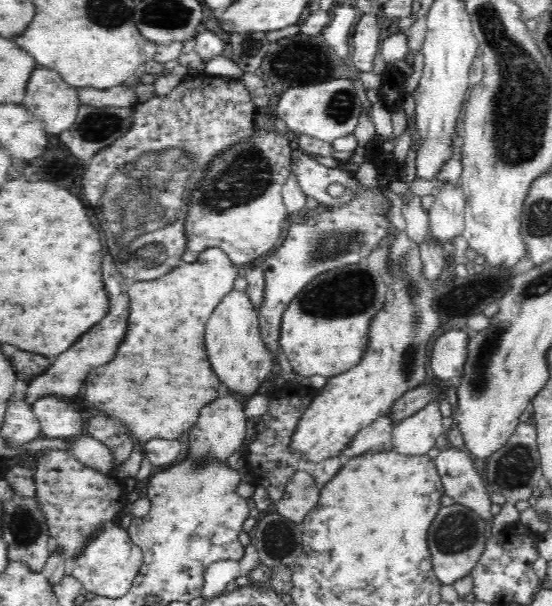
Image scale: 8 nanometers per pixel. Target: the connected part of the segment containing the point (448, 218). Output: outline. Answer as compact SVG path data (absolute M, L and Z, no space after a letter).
M447 182L434 192L434 197L435 202L428 210L431 239L439 245L453 244L457 236L464 234L464 191Z

